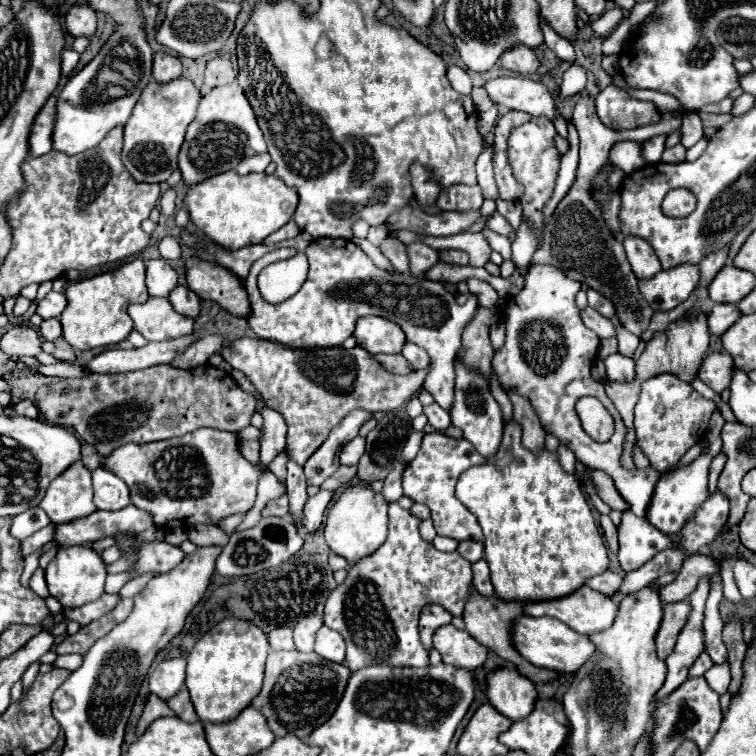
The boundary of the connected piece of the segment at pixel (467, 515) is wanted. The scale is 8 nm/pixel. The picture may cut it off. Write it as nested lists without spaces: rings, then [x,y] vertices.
[[[426,433],[416,459],[406,465],[404,479],[402,479],[404,495],[430,509],[430,517],[436,533],[456,541],[464,541],[464,539],[482,541],[482,531],[476,517],[466,507],[462,507],[462,503],[454,497],[454,487],[460,473],[464,473],[468,467],[486,461],[476,449],[472,449],[472,453],[470,449],[472,443],[468,443],[466,439],[452,439],[442,433]]]

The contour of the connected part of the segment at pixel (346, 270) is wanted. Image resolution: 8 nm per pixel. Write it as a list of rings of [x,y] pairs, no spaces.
[[[314,239],[312,247],[308,247],[308,251],[306,251],[306,257],[308,257],[308,263],[310,263],[306,283],[302,285],[302,289],[292,299],[286,299],[278,305],[272,305],[272,303],[264,301],[264,297],[260,295],[260,291],[256,287],[256,277],[262,271],[262,267],[266,267],[274,261],[280,261],[280,259],[288,259],[288,257],[292,257],[292,255],[288,255],[286,249],[272,251],[272,253],[264,255],[262,259],[258,259],[252,265],[252,271],[248,273],[248,277],[244,279],[244,285],[246,285],[246,291],[248,291],[248,301],[250,301],[248,325],[260,339],[276,341],[276,343],[282,343],[286,347],[340,347],[352,335],[358,317],[362,317],[362,315],[386,317],[386,319],[398,323],[404,329],[408,341],[412,341],[412,343],[416,343],[416,345],[420,345],[422,349],[428,351],[430,361],[432,361],[432,371],[424,381],[424,389],[434,397],[434,401],[440,407],[444,407],[446,411],[452,409],[452,403],[454,403],[454,359],[456,359],[456,353],[460,349],[462,331],[464,331],[466,323],[470,321],[470,317],[474,315],[474,311],[478,307],[478,299],[474,295],[470,295],[470,299],[464,305],[458,305],[454,301],[454,295],[448,293],[448,289],[442,283],[428,281],[428,279],[416,279],[412,275],[382,271],[352,241],[346,241],[346,239]]]

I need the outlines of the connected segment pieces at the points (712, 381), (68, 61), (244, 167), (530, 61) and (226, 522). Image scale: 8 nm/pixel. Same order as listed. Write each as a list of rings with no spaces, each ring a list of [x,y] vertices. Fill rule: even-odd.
[[[710,353],[704,363],[700,365],[698,377],[704,379],[704,383],[714,389],[716,393],[722,393],[726,387],[730,387],[734,371],[734,361],[728,353]]]
[[[66,49],[62,53],[62,75],[70,75],[74,71],[74,67],[78,65],[78,59],[80,59],[80,53],[78,51]]]
[[[260,153],[260,155],[254,155],[254,157],[250,157],[250,159],[240,161],[238,167],[236,167],[236,171],[238,171],[240,175],[260,173],[260,171],[264,171],[264,169],[268,167],[268,163],[270,163],[270,155],[268,155],[268,153]]]
[[[516,45],[512,51],[504,53],[504,57],[500,59],[500,65],[508,71],[514,71],[514,73],[538,73],[538,69],[542,67],[538,55],[532,51],[532,49],[526,49],[522,45]]]
[[[235,514],[220,521],[218,526],[230,535],[240,525],[243,519],[244,519],[243,514]]]

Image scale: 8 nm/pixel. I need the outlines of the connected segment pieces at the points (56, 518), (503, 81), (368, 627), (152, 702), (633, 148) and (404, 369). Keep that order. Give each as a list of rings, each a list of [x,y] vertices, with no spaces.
[[[80,461],[68,467],[50,483],[48,493],[40,501],[40,509],[46,511],[52,523],[68,523],[96,511],[92,501],[92,477],[90,473],[82,475],[80,471],[86,471]]]
[[[498,77],[482,85],[488,93],[488,97],[502,107],[530,113],[532,117],[544,115],[548,119],[554,119],[558,113],[556,99],[550,95],[550,91],[528,77]]]
[[[398,503],[390,505],[388,515],[390,523],[384,545],[376,553],[360,559],[348,571],[346,581],[330,593],[324,609],[324,625],[338,631],[346,641],[346,667],[350,671],[358,671],[374,663],[388,667],[426,667],[428,653],[418,637],[418,615],[422,607],[428,603],[438,603],[452,615],[462,615],[470,595],[472,569],[466,559],[462,559],[458,553],[442,553],[434,549],[432,543],[422,541],[418,533],[420,521],[412,517],[410,511],[400,509]]]
[[[150,695],[148,701],[146,701],[146,705],[144,705],[144,713],[142,713],[140,721],[138,721],[136,735],[142,735],[152,721],[156,721],[156,719],[160,719],[160,717],[166,717],[166,715],[172,717],[174,711],[166,705],[166,701],[162,701],[162,699],[156,697],[156,695]]]
[[[632,141],[618,143],[618,147],[612,149],[612,161],[616,161],[616,165],[624,173],[632,173],[640,169],[644,165],[644,159],[640,157],[640,143],[632,143]]]
[[[396,353],[396,355],[376,355],[376,359],[392,373],[398,373],[398,375],[408,375],[412,373],[412,367],[410,363],[404,359],[402,353]]]

